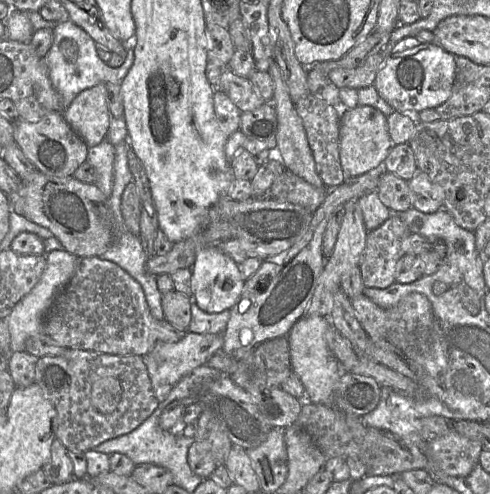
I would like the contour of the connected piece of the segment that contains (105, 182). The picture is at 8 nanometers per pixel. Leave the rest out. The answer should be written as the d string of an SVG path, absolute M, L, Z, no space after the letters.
M106 139L88 149L86 162L93 166L97 172L94 185L106 197L110 197L112 192L114 158L115 146Z

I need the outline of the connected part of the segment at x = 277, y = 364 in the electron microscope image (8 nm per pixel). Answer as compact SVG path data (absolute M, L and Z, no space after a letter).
M287 336L276 337L253 347L246 356L238 360L237 370L230 374L231 380L250 395L280 387L292 372Z

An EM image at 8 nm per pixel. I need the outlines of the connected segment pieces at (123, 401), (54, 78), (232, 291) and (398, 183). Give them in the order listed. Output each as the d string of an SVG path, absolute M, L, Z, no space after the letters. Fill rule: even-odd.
M67 348L60 356L37 359L35 383L57 411L56 438L69 451L87 452L99 444L130 433L142 424L158 407L148 370L139 355L112 355L95 351Z
M70 19L63 22L55 22L57 25L53 29L53 41L49 51L44 57L48 68L48 76L54 89L59 93L64 110L71 104L73 99L83 90L89 89L98 84L117 83L120 84L134 62L134 50L129 49L124 63L118 68L111 68L102 61L98 54L97 43L80 27ZM63 40L71 40L77 45L77 52L73 59L67 60L60 49Z
M216 246L202 249L192 266L192 294L198 307L206 313L220 313L231 309L242 294L245 281L239 265Z
M392 172L382 173L376 191L392 213L405 211L412 206L408 181Z

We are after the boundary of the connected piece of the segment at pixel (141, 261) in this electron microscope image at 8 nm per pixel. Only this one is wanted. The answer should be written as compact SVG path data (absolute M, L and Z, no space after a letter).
M114 227L114 240L113 244L109 249L103 253L100 258L114 262L125 270L132 278L134 278L142 287L146 302L149 306L152 316L158 320L164 319L164 313L161 305L161 293L158 290L157 286L157 276L151 273L148 273L145 270L145 264L147 263L149 257L144 251L140 237L133 235L129 232L126 227L121 228L121 231L116 231Z

